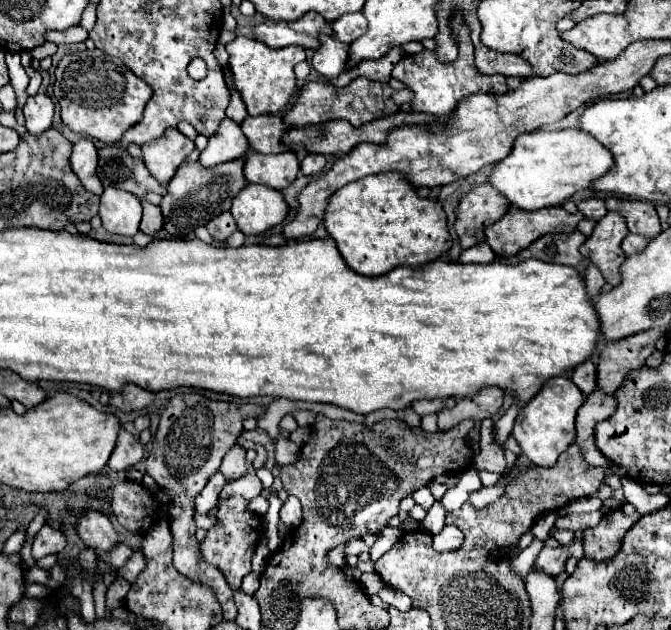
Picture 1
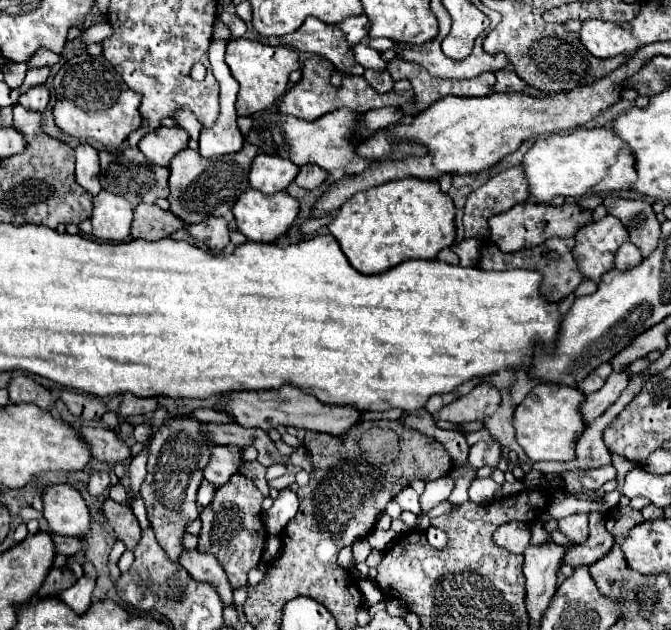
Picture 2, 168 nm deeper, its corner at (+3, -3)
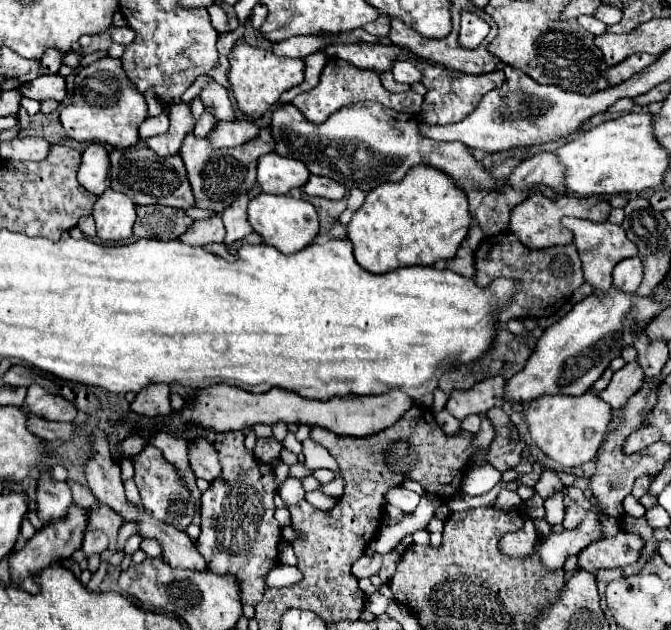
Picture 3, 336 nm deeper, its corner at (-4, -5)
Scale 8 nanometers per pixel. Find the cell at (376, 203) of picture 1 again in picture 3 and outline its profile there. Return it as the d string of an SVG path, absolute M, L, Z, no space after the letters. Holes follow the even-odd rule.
M417 166L409 170L409 174L401 182L379 184L367 194L363 206L353 214L351 222L347 224L347 238L353 242L353 254L361 268L373 274L385 274L403 266L433 266L437 260L453 258L459 244L469 232L471 220L473 218L465 192L459 190L447 174L429 166Z

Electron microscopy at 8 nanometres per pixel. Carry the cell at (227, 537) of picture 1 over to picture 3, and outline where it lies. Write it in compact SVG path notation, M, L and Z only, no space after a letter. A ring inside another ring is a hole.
M223 432L215 438L215 448L219 452L219 460L223 466L221 478L211 482L209 490L201 496L201 534L197 538L197 550L207 560L207 568L213 574L219 576L233 576L239 582L241 590L241 602L243 604L257 604L265 590L265 574L277 564L277 546L281 540L281 526L275 520L275 504L273 496L279 488L279 482L273 476L273 468L269 466L269 472L263 470L263 464L255 460L253 454L249 454L243 446L243 432Z

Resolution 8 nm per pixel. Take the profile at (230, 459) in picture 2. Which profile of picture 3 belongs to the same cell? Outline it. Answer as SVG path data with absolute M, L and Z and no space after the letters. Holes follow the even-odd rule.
M197 438L189 444L189 464L195 476L207 482L213 482L217 480L217 476L221 476L221 462L217 458L217 448L205 438Z

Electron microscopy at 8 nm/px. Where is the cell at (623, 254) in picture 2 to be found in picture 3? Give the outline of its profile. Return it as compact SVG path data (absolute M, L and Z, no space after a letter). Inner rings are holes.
M639 256L625 258L625 262L619 262L613 270L613 286L625 292L635 292L641 280L643 280L643 264Z

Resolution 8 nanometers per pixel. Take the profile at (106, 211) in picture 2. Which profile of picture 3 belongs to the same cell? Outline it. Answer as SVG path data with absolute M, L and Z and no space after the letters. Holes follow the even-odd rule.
M107 188L93 206L93 218L101 240L127 240L133 234L133 222L137 218L135 204L125 194Z

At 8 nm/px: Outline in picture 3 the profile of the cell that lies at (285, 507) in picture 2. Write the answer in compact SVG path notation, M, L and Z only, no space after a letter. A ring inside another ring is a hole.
M287 478L279 488L279 496L283 498L285 506L289 508L289 506L295 506L297 502L301 502L305 498L305 490L297 478Z

